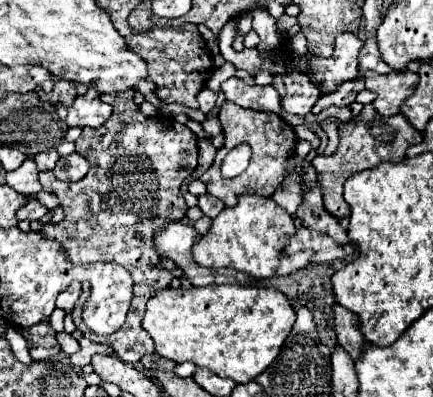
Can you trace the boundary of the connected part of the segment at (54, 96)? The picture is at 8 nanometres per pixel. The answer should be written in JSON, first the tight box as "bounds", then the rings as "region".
{"bounds":[35,80,77,106],"region":[[[55,80],[55,88],[51,92],[43,92],[41,88],[37,88],[35,92],[41,100],[47,100],[51,104],[63,104],[63,106],[69,106],[77,96],[73,82],[67,80]]]}

